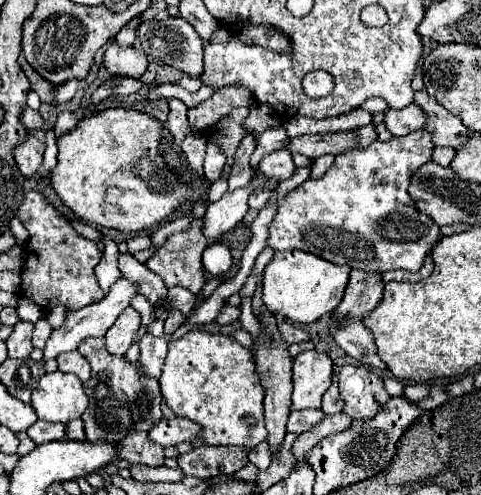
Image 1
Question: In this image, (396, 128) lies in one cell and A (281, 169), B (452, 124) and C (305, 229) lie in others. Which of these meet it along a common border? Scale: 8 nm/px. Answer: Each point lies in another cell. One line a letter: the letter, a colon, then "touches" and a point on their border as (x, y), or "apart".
A: apart
B: touches (424, 113)
C: touches (409, 133)

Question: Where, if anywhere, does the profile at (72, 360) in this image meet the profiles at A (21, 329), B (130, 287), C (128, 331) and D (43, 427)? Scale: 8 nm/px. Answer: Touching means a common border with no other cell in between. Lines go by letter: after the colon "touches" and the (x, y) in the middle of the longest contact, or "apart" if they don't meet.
A: apart
B: touches (64, 352)
C: apart
D: apart

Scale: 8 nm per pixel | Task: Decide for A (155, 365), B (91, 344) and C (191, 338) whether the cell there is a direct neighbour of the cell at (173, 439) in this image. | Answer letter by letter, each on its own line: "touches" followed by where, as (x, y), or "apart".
A: apart
B: touches (155, 423)
C: touches (192, 421)

